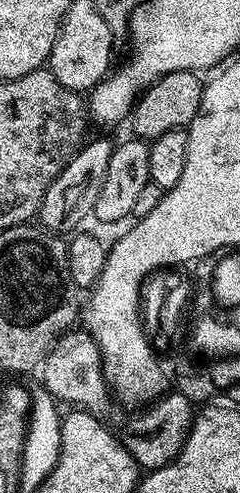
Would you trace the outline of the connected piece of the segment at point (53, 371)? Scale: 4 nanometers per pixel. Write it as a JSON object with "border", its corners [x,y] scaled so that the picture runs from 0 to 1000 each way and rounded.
{"border":[[[308,663],[246,684],[163,742],[163,771],[242,815],[379,838],[392,846],[450,848],[463,791],[421,738],[421,714],[388,682],[350,665]]]}

